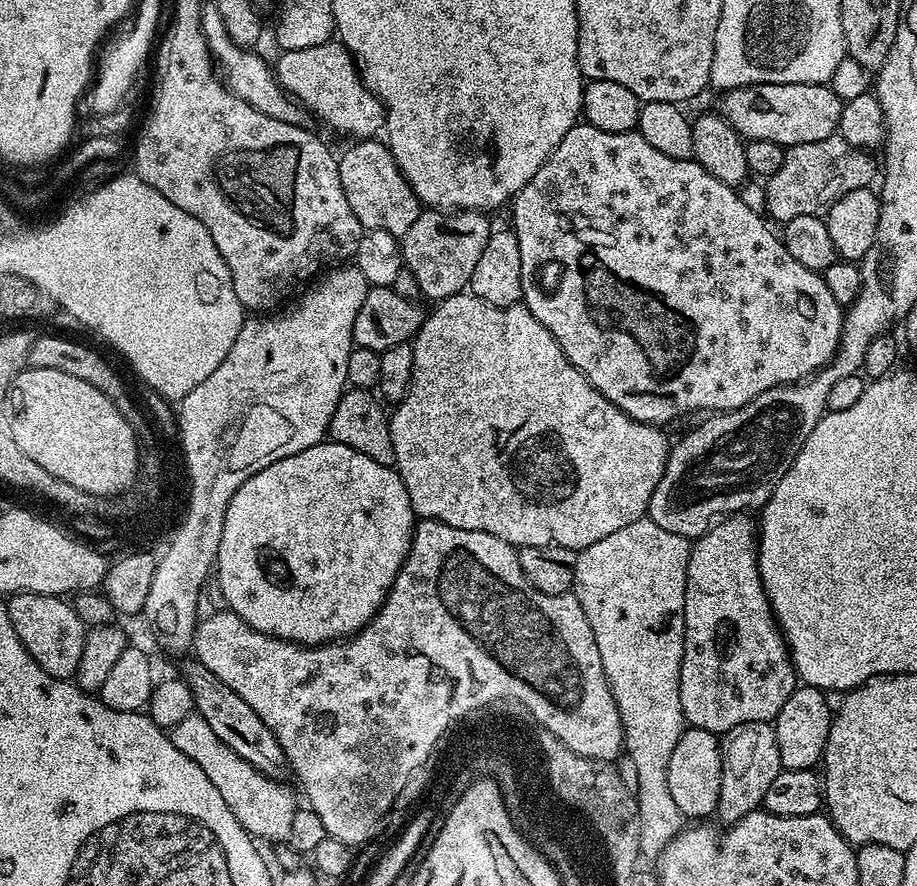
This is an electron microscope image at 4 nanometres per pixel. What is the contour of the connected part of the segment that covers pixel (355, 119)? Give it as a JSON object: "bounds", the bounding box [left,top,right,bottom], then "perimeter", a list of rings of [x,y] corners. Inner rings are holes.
{"bounds":[274,42,384,138],"perimeter":[[[329,42],[309,49],[281,51],[274,75],[285,92],[321,120],[328,128],[348,138],[372,138],[384,127],[384,104],[365,86],[356,61],[339,42]]]}

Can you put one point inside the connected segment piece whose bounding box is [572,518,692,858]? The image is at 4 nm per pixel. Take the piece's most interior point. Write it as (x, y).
(631, 585)

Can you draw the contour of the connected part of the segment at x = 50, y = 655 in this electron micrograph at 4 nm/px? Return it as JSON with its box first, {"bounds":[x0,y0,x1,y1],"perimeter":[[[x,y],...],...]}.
{"bounds":[6,592,86,680],"perimeter":[[[18,592],[9,595],[7,600],[6,611],[10,616],[10,622],[14,626],[14,634],[18,634],[22,646],[26,646],[26,650],[32,655],[34,662],[38,662],[38,666],[42,670],[46,670],[46,674],[50,674],[59,680],[75,677],[78,662],[82,658],[86,625],[80,621],[71,603],[67,599],[58,596],[43,596],[33,592]]]}

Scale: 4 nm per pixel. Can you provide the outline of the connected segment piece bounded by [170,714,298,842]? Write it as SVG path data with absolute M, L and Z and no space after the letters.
M198 715L182 718L178 726L170 729L170 738L174 746L182 750L182 754L186 754L186 758L202 766L206 778L214 782L214 787L217 788L218 794L222 794L226 806L230 806L234 818L238 818L240 825L253 838L259 838L261 841L272 840L271 842L287 841L290 822L296 813L298 801L280 785L279 779L264 776L258 770L254 770L250 762L238 758L238 754L234 754L230 746L223 744L218 734L214 734L214 730L210 730L210 726L206 726L204 719Z

